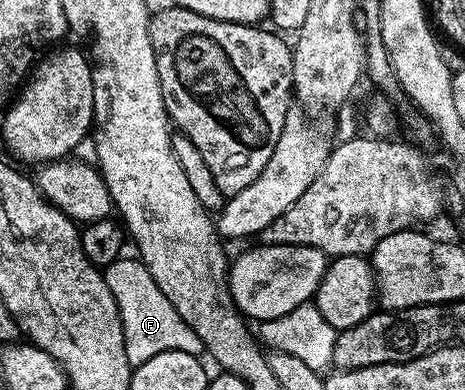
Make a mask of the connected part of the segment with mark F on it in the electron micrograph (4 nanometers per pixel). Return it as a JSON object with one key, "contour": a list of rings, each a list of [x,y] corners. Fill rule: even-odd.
{"contour":[[[121,259],[103,270],[106,283],[118,303],[118,311],[124,328],[126,343],[126,359],[130,359],[133,367],[146,363],[146,359],[154,359],[154,355],[162,355],[162,351],[186,351],[197,355],[205,352],[202,339],[194,335],[192,328],[174,311],[170,299],[162,295],[158,283],[150,275],[143,261]]]}

